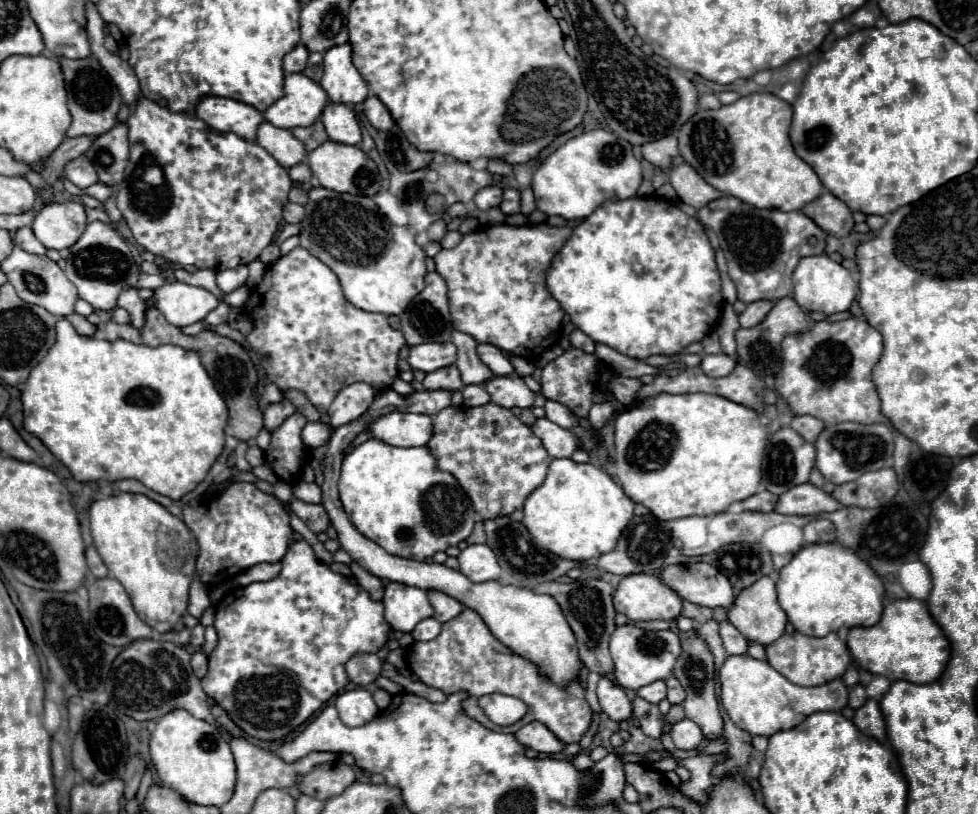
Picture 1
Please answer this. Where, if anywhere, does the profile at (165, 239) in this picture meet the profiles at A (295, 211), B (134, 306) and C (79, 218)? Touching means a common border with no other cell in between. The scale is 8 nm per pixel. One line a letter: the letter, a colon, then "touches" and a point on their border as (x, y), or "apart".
A: touches (282, 209)
B: apart
C: apart

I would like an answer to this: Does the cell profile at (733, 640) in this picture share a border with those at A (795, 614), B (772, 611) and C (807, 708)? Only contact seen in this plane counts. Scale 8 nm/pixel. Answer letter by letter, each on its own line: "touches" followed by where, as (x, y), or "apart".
A: apart
B: touches (736, 628)
C: touches (736, 653)

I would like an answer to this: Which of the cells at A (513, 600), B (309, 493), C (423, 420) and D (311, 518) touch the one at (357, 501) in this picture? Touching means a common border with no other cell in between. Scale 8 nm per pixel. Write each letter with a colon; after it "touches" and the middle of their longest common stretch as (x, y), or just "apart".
A: touches (362, 533)
B: apart
C: touches (397, 445)
D: apart

